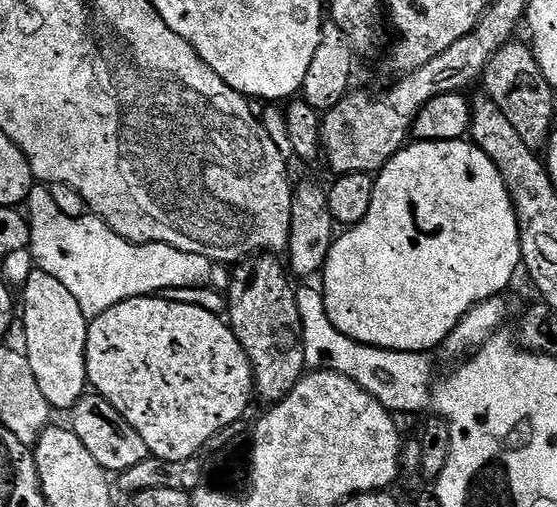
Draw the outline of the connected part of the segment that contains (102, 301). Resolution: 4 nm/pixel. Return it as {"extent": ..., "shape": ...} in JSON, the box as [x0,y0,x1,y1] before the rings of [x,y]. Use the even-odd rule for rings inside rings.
{"extent":[29,185,213,320],"shape":[[[43,185],[31,188],[29,254],[35,258],[36,268],[57,278],[73,293],[88,320],[96,319],[121,301],[151,297],[166,287],[206,288],[210,284],[213,266],[210,259],[166,247],[164,243],[130,243],[106,221],[90,213],[84,213],[80,219],[66,215],[47,191],[50,190]]]}

